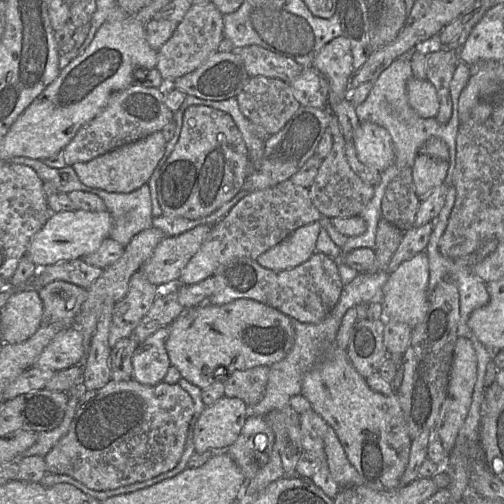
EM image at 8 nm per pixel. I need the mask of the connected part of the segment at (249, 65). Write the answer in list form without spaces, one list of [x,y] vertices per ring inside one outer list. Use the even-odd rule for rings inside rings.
[[[258,45],[234,48],[232,52],[240,57],[249,77],[266,76],[289,84],[303,70],[294,60]]]

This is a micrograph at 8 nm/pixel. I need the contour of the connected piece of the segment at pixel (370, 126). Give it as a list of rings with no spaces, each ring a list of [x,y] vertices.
[[[373,122],[359,124],[353,144],[358,159],[380,173],[394,162],[395,152],[391,136],[385,128]]]

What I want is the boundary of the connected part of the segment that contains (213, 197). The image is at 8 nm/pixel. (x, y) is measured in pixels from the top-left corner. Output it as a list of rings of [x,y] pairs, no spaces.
[[[192,105],[183,116],[179,140],[157,179],[162,214],[198,219],[232,200],[248,175],[248,151],[232,117],[215,108]]]

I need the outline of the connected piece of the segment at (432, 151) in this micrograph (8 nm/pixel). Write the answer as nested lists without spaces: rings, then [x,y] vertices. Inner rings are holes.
[[[438,137],[427,139],[420,147],[412,168],[414,189],[420,200],[444,183],[448,167],[447,145]]]

